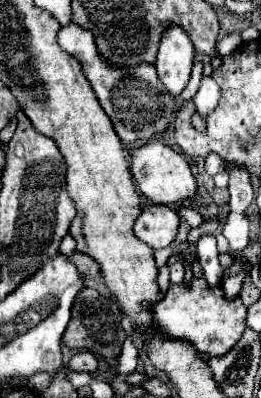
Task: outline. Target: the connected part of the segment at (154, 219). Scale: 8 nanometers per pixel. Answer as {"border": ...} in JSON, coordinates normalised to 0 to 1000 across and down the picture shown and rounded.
{"border":[[[563,515],[517,555],[517,590],[586,626],[640,621],[686,570],[686,540],[648,515]]]}

